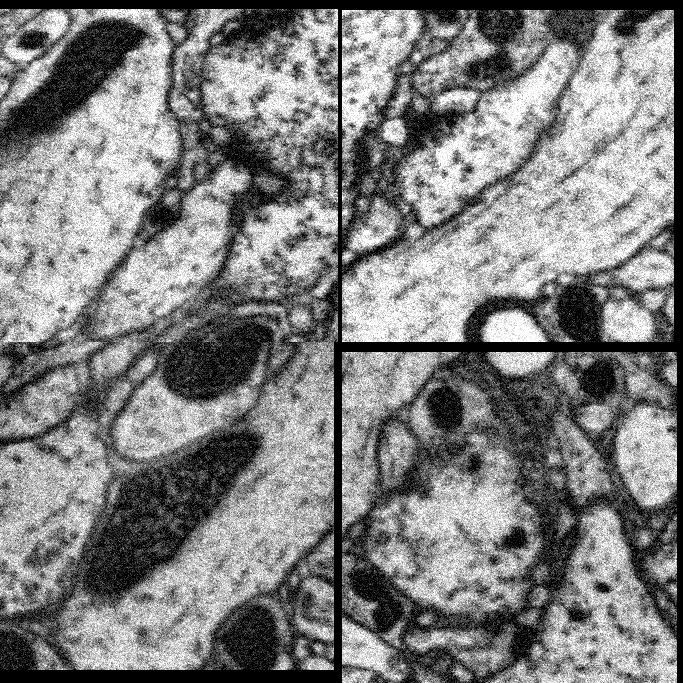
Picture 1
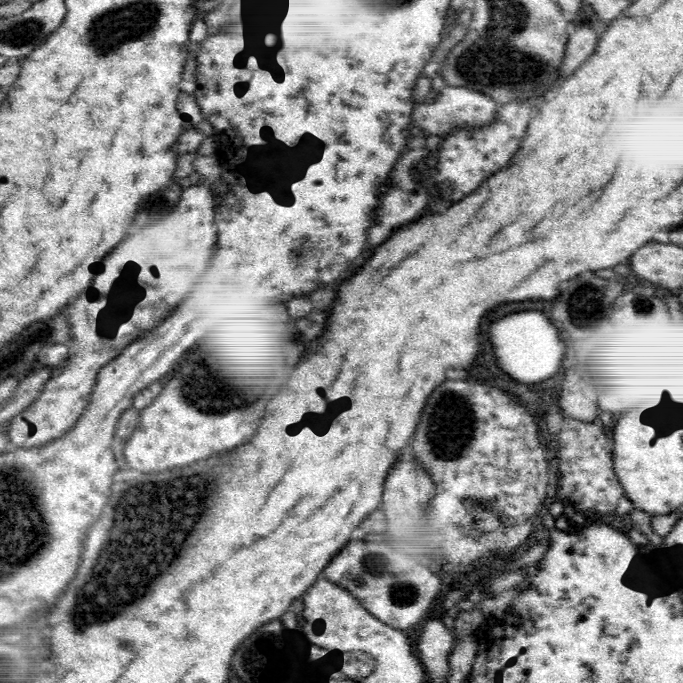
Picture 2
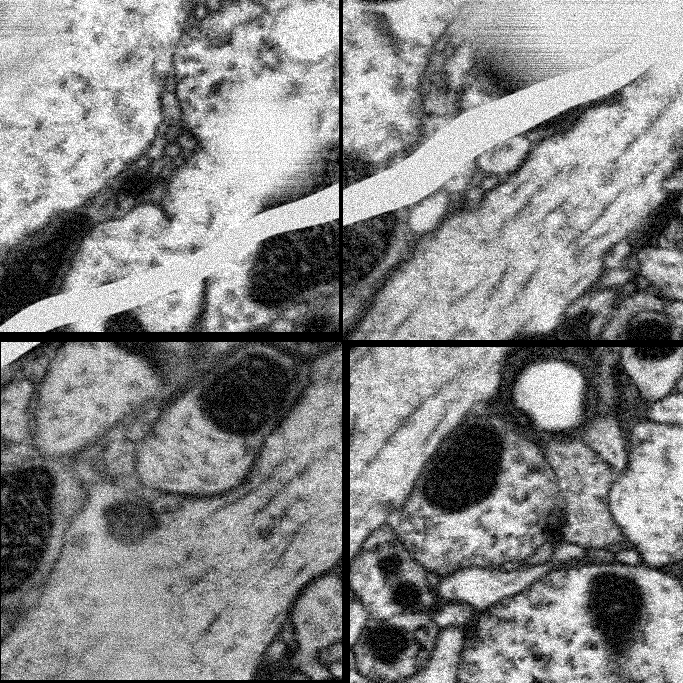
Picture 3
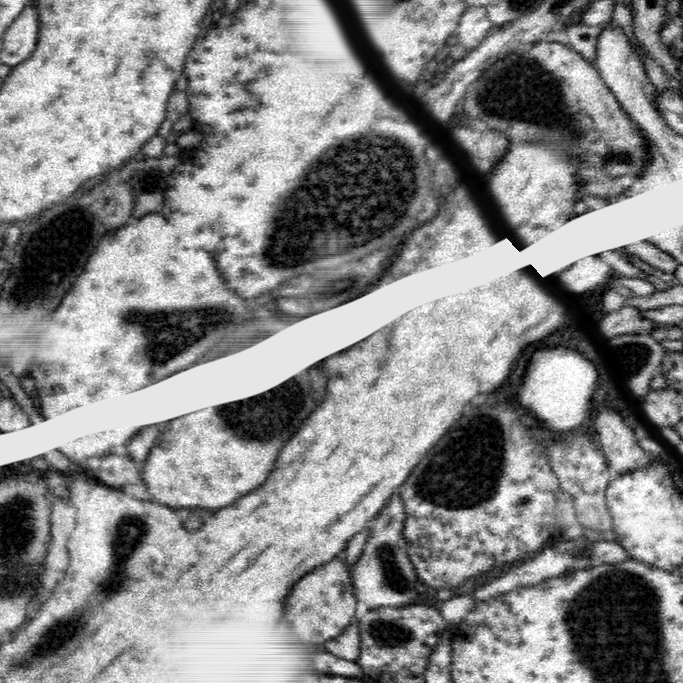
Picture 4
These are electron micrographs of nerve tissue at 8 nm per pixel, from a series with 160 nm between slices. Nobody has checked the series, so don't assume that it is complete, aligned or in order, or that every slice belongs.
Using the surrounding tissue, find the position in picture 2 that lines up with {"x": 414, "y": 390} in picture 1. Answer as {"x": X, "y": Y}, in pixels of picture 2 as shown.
{"x": 421, "y": 380}

